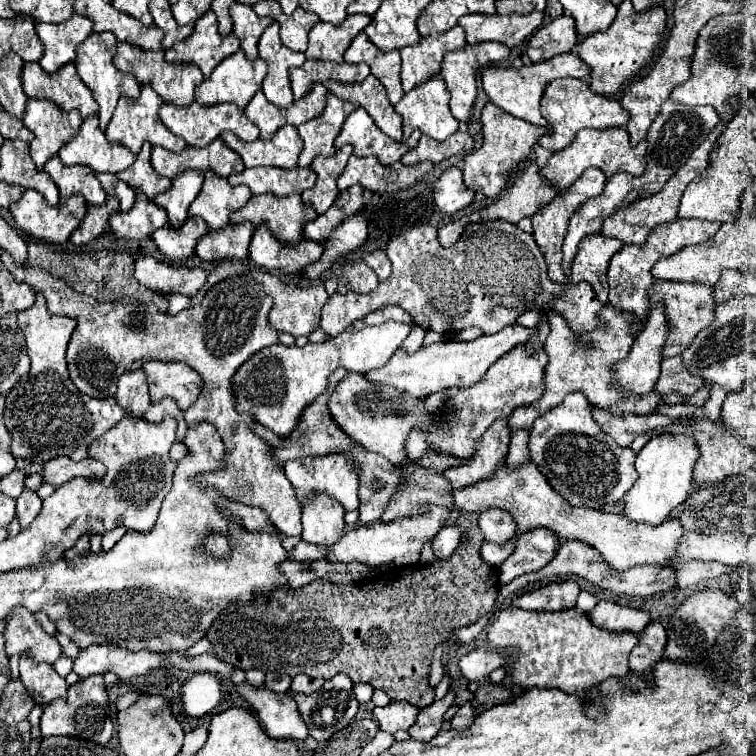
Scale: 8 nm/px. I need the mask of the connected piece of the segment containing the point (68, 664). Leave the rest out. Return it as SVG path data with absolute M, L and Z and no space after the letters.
M59 655L59 661L55 661L55 671L61 675L61 677L65 677L67 673L71 673L71 669L73 669L73 659L71 657L67 657L67 655Z

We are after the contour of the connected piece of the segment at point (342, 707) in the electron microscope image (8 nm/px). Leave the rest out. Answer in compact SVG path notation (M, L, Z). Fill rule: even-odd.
M339 673L335 675L333 679L325 681L323 683L323 689L319 689L317 693L313 695L301 695L301 693L295 693L293 699L297 701L297 709L303 717L303 721L307 723L309 727L309 735L315 737L317 741L327 741L333 733L341 731L345 725L349 725L349 721L355 717L357 709L359 709L359 701L355 699L353 695L353 683L347 675Z

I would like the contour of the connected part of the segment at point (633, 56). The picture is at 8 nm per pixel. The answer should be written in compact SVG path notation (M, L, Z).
M623 1L617 7L617 17L605 31L595 31L581 39L579 57L583 63L591 69L591 81L589 89L601 95L613 95L621 89L621 85L635 75L645 63L649 63L653 49L659 45L661 35L665 29L665 9L663 7L651 7L643 13L637 13L631 5L631 1Z

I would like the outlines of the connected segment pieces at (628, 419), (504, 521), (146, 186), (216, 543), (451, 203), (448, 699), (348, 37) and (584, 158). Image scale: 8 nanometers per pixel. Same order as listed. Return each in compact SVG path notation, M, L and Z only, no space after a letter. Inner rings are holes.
M596 407L592 409L592 415L599 427L603 429L603 433L611 435L615 443L619 443L621 447L631 447L633 453L637 453L651 439L649 431L681 421L659 413L617 416ZM641 433L647 433L647 435L641 435Z
M503 509L483 511L481 517L479 517L479 527L485 535L485 541L495 543L495 545L507 543L517 531L517 525L515 525L513 517Z
M143 145L143 149L137 153L135 163L131 165L131 169L125 169L117 177L121 181L125 181L131 189L143 191L149 199L153 199L157 193L163 193L171 187L171 179L155 173L149 159L151 159L151 145Z
M213 535L213 537L207 537L205 539L205 547L211 555L215 557L227 557L231 553L229 545L227 545L227 539L221 537L221 535Z
M449 167L443 171L443 175L433 183L433 201L441 213L455 213L471 205L473 201L473 191L463 185L461 169L459 167Z
M449 689L443 699L435 699L431 705L423 707L417 715L417 723L409 729L411 737L421 743L431 741L439 733L441 723L443 723L443 715L453 705L453 701L455 701L455 691Z
M349 15L343 25L327 25L319 21L309 33L309 47L305 51L307 59L325 59L325 61L343 61L345 49L361 33L373 17L367 15Z
M583 129L575 135L575 141L567 149L551 155L541 175L547 177L559 191L565 191L569 185L573 185L575 179L579 179L587 167L597 167L607 177L621 173L621 171L627 171L631 175L641 175L646 167L646 151L647 140L642 140L639 147L631 147L629 133L625 133L625 129L601 129L601 131Z

